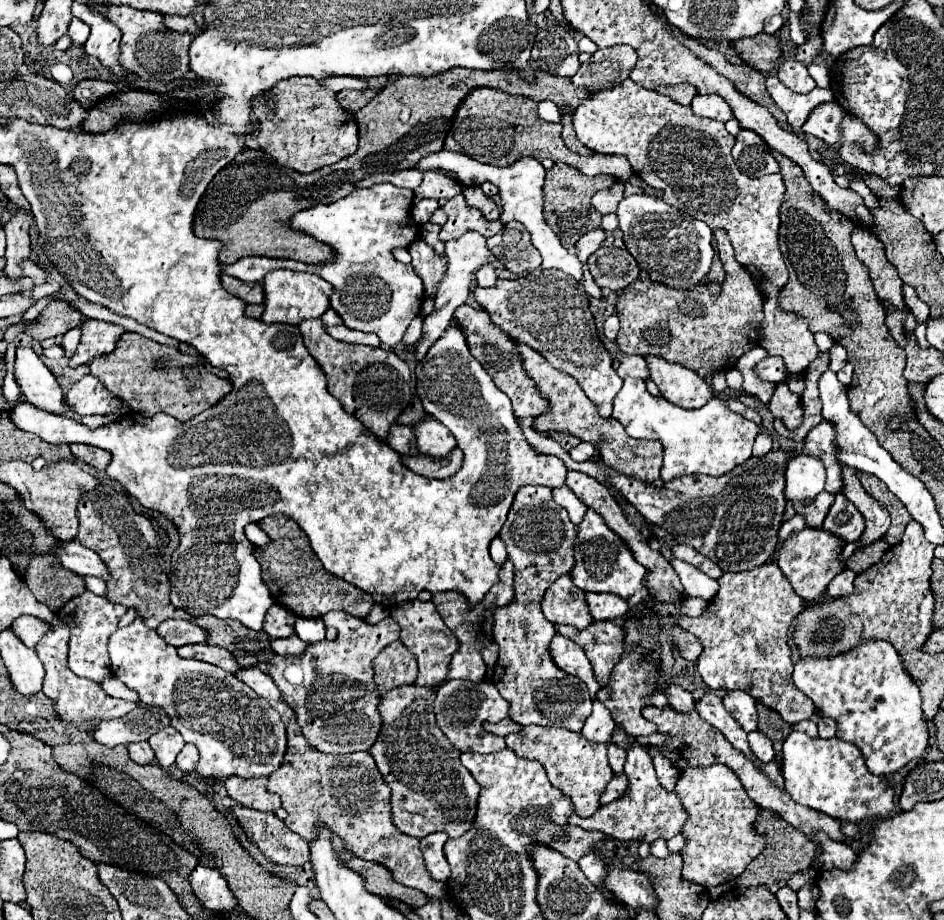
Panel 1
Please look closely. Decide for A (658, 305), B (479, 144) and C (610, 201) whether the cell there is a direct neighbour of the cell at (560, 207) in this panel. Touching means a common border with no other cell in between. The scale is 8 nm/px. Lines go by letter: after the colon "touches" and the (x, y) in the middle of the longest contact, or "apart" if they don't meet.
A: apart
B: touches (586, 174)
C: touches (594, 194)

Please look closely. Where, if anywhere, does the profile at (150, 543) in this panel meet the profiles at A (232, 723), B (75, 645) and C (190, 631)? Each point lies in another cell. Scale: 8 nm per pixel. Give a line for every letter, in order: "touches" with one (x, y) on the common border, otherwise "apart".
A: touches (144, 621)
B: touches (116, 602)
C: touches (163, 621)

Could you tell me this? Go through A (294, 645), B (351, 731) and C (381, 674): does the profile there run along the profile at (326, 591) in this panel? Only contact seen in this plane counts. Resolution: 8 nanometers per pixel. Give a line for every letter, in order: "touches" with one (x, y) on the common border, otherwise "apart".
A: apart
B: touches (343, 611)
C: apart

